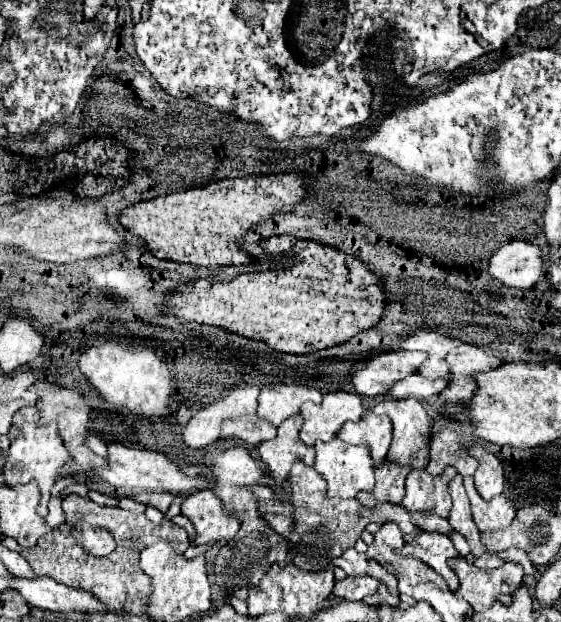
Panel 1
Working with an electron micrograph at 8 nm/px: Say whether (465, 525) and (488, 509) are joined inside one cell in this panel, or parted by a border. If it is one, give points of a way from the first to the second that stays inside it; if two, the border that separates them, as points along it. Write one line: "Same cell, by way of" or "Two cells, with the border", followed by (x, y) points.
Two cells, with the border (463, 477), (463, 483), (471, 504), (471, 513), (474, 522), (476, 523), (476, 526), (478, 527), (478, 530), (481, 533)

